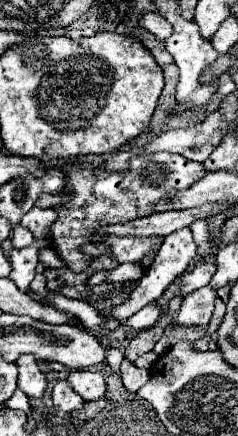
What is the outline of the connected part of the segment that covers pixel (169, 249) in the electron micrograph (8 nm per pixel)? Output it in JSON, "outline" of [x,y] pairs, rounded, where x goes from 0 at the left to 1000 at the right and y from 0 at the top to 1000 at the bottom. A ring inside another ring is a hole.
{"outline":[[[786,521],[761,525],[761,530],[744,530],[744,534],[718,534],[710,544],[693,544],[693,548],[685,548],[685,562],[676,562],[676,571],[668,571],[668,580],[660,580],[660,589],[651,589],[651,599],[643,599],[643,608],[601,626],[601,635],[584,640],[584,649],[576,649],[567,667],[550,672],[542,690],[525,690],[517,700],[500,700],[500,704],[475,713],[475,722],[458,718],[450,727],[534,732],[534,727],[550,727],[559,718],[576,718],[592,704],[609,704],[609,700],[660,690],[660,686],[676,681],[676,672],[794,612],[794,603],[819,599],[819,589],[828,589],[828,562],[819,562],[811,539],[803,539],[803,530],[794,530]]]}

